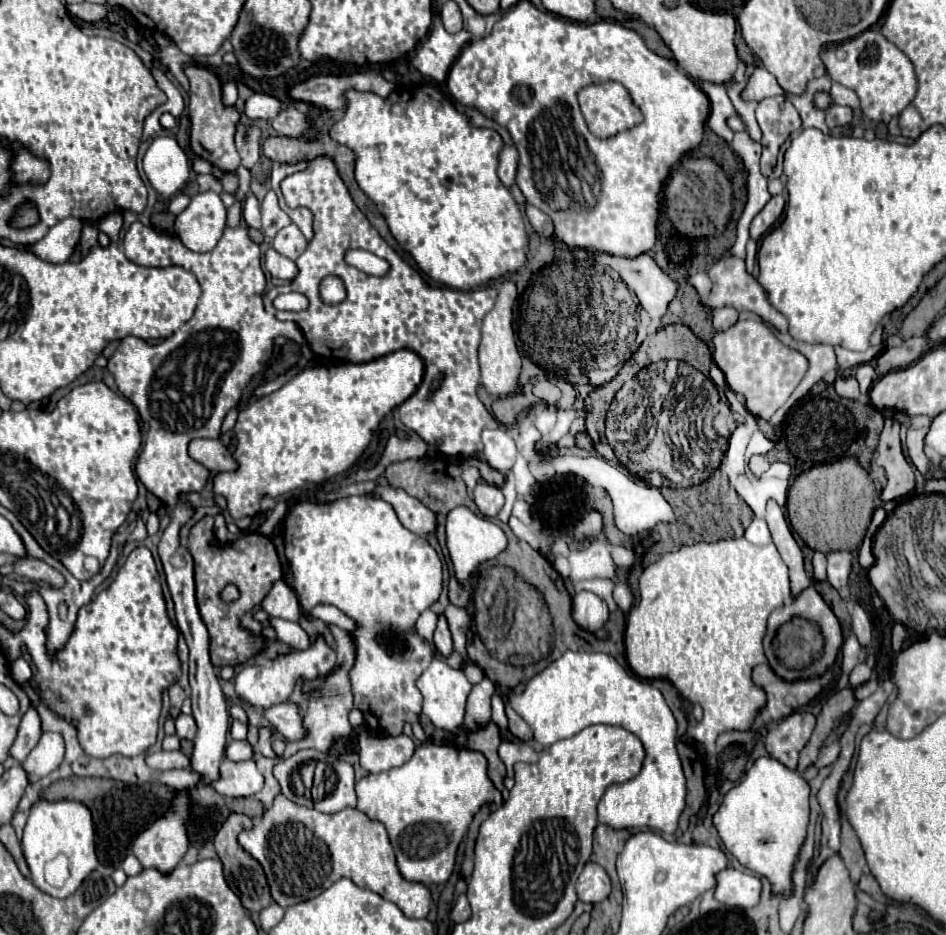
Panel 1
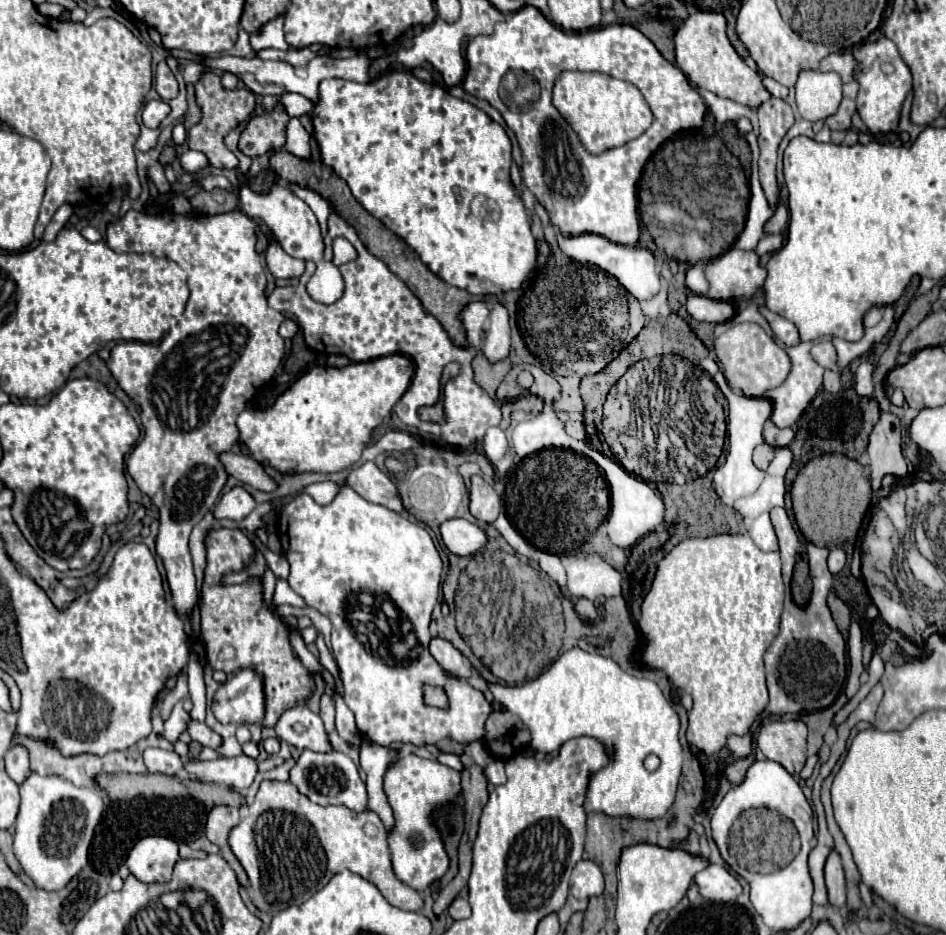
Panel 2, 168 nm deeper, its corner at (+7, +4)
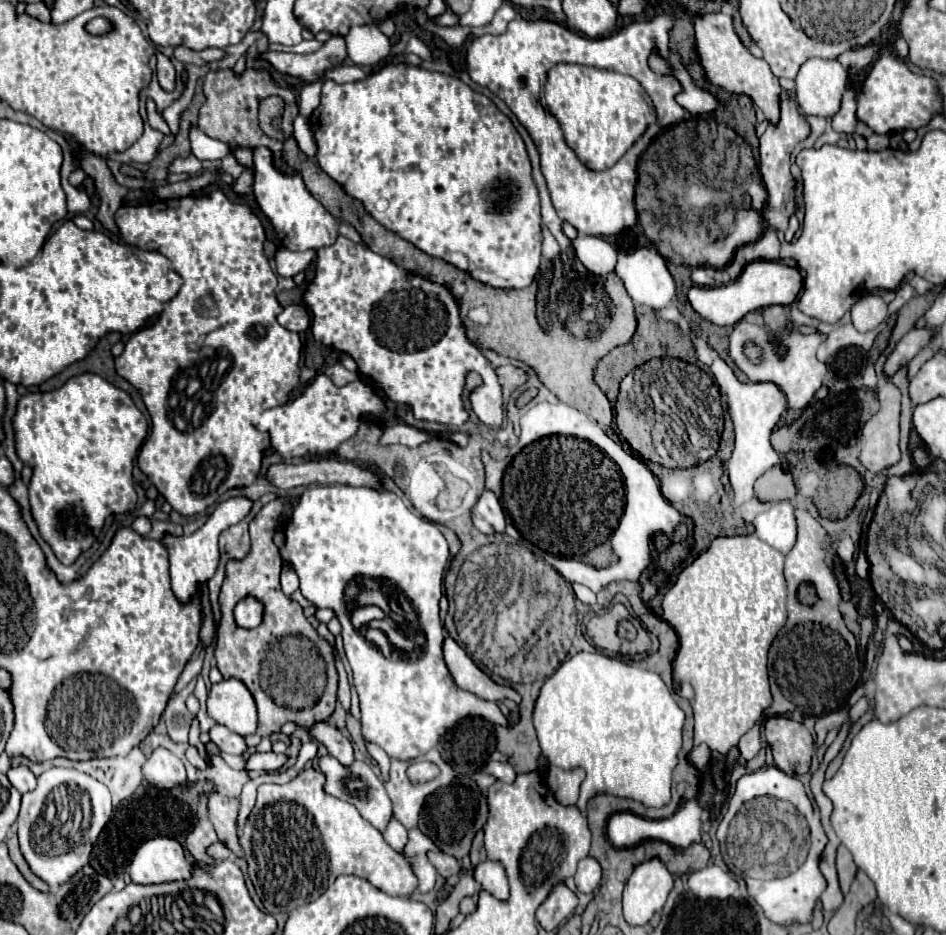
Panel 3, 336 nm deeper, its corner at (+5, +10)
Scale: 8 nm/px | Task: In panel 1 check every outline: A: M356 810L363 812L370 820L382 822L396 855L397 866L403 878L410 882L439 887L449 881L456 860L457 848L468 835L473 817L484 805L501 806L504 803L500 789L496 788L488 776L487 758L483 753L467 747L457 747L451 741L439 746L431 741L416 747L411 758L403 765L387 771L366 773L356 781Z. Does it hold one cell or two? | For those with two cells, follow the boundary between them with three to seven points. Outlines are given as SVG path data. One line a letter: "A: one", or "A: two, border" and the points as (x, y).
A: one

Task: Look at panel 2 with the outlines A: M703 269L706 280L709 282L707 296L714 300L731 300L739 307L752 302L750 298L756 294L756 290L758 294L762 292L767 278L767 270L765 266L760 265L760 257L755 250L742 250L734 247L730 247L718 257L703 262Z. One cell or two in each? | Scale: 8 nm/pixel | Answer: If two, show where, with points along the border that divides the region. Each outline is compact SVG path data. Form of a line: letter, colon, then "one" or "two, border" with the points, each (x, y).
A: one

